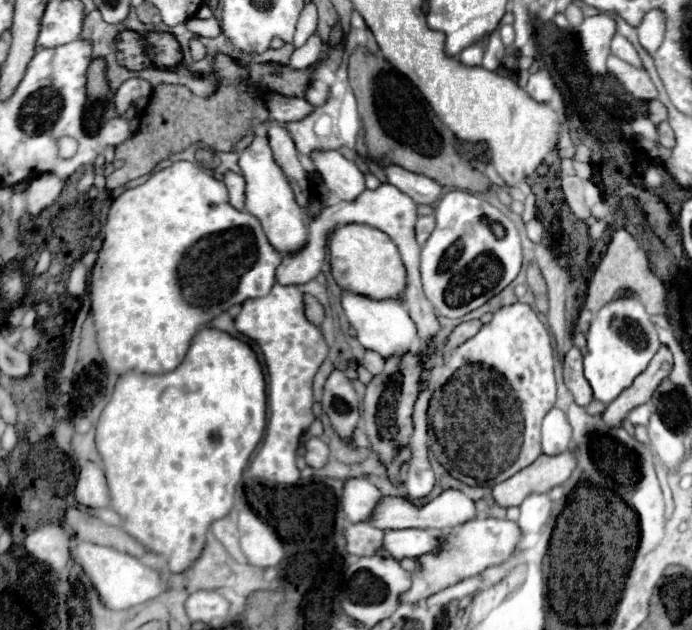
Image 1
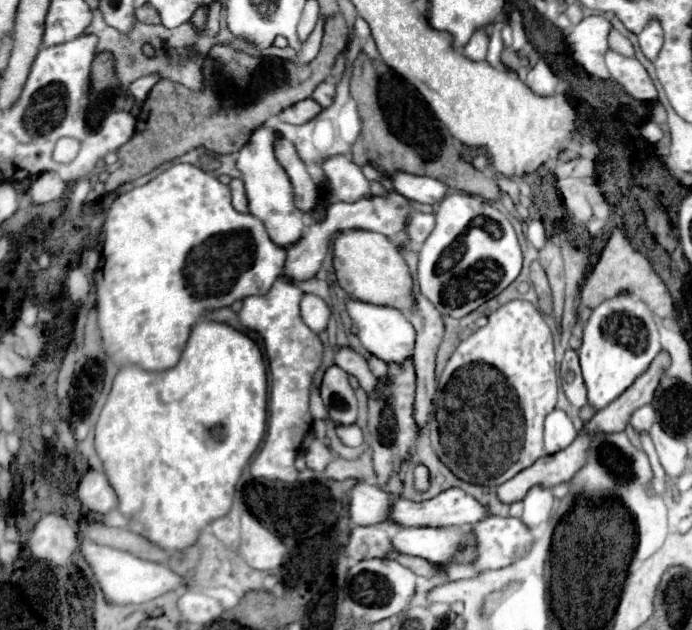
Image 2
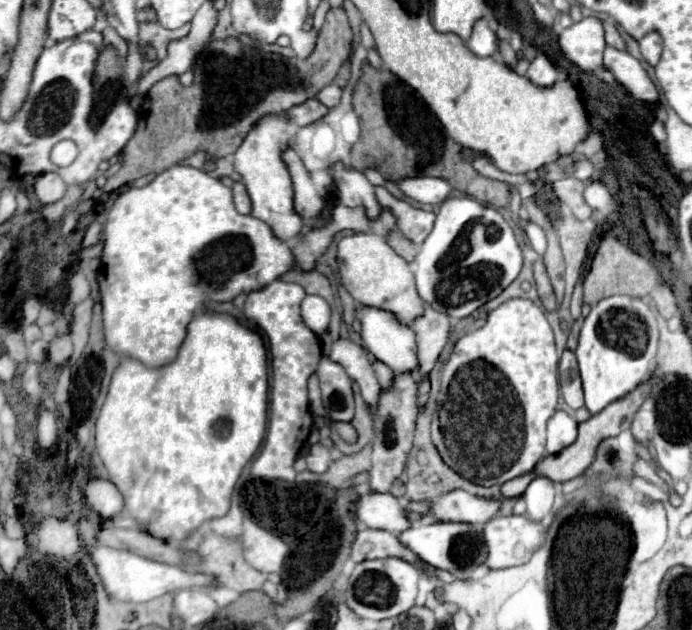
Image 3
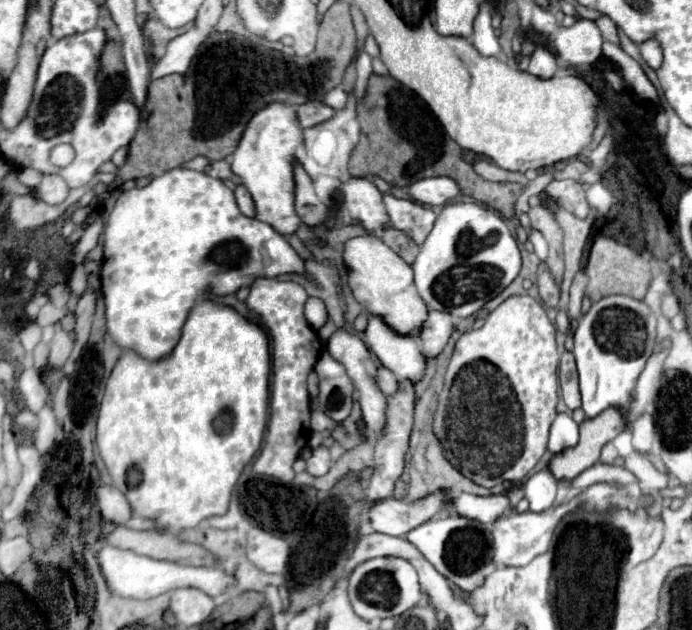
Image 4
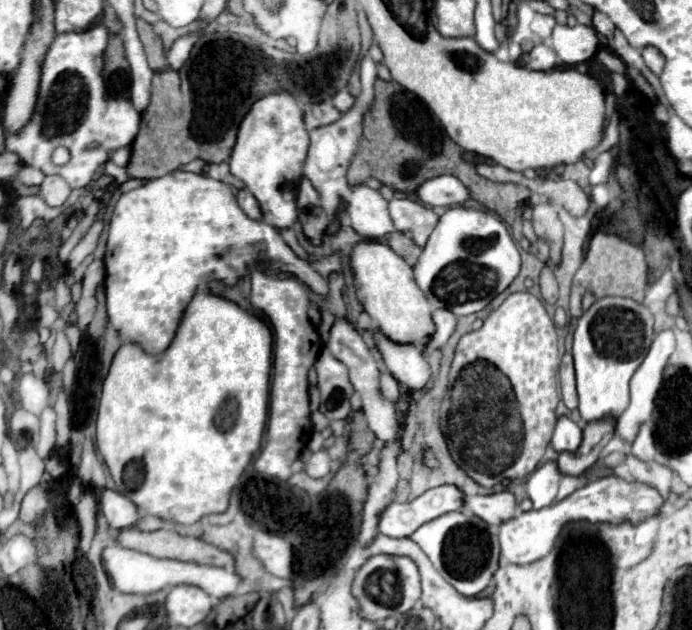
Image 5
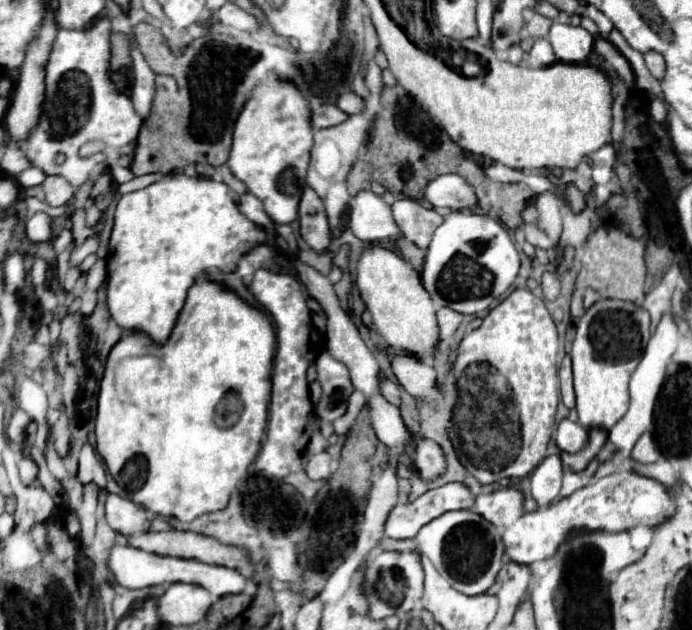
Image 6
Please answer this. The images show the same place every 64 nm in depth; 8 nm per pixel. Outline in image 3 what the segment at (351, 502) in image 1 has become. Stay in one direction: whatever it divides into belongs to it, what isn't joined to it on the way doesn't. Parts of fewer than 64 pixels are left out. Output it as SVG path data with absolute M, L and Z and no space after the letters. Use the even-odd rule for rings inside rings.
M364 494L358 500L356 516L368 528L388 530L400 534L412 526L406 502L402 498L394 498L392 494Z

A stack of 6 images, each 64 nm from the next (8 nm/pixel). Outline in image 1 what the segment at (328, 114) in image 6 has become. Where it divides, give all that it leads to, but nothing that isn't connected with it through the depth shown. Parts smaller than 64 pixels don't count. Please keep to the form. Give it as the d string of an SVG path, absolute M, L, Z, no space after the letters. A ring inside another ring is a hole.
M268 98L268 110L274 120L298 122L314 112L314 106L304 98Z

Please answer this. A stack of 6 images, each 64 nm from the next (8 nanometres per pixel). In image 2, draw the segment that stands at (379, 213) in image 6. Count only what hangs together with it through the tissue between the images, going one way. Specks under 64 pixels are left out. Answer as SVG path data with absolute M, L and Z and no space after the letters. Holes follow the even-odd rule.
M332 156L328 158L324 164L322 164L322 170L326 172L328 176L328 191L330 194L326 197L327 200L340 201L340 202L356 202L356 200L362 200L362 198L370 198L372 192L370 192L370 182L364 178L362 170L350 162L348 158L344 156Z

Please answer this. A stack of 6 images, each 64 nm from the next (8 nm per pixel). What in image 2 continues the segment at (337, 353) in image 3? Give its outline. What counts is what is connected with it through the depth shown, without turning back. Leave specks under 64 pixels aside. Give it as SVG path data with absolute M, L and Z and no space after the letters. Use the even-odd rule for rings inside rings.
M348 346L338 348L338 350L334 352L334 364L340 366L342 370L346 370L350 376L354 376L368 394L372 394L372 392L376 390L378 380L376 380L374 374L370 372L368 360L366 360L362 354L358 354L356 350L352 350L352 348L348 348Z

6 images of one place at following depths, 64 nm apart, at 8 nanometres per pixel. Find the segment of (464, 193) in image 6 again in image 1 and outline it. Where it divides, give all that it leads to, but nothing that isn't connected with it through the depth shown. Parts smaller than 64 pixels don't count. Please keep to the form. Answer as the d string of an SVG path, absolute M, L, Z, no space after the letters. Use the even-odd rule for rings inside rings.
M386 166L384 172L386 172L390 184L394 184L404 194L408 194L418 204L434 204L442 196L444 188L428 176L408 172L400 166Z

